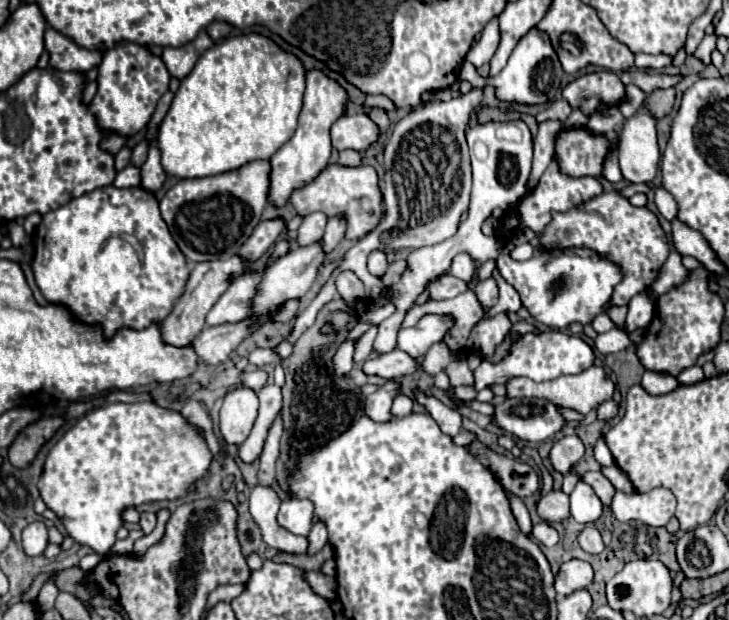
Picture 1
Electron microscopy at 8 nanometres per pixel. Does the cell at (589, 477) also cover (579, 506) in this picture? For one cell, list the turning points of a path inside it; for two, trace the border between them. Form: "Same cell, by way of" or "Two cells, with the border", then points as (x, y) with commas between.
Two cells, with the border (582, 479), (586, 484), (591, 486), (595, 494), (597, 494), (597, 496), (599, 497), (599, 499), (603, 501), (604, 505)

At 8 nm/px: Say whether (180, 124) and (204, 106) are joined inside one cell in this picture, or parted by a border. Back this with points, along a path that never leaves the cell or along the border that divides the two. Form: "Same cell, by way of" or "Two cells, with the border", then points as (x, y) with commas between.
Same cell, by way of (191, 118)

